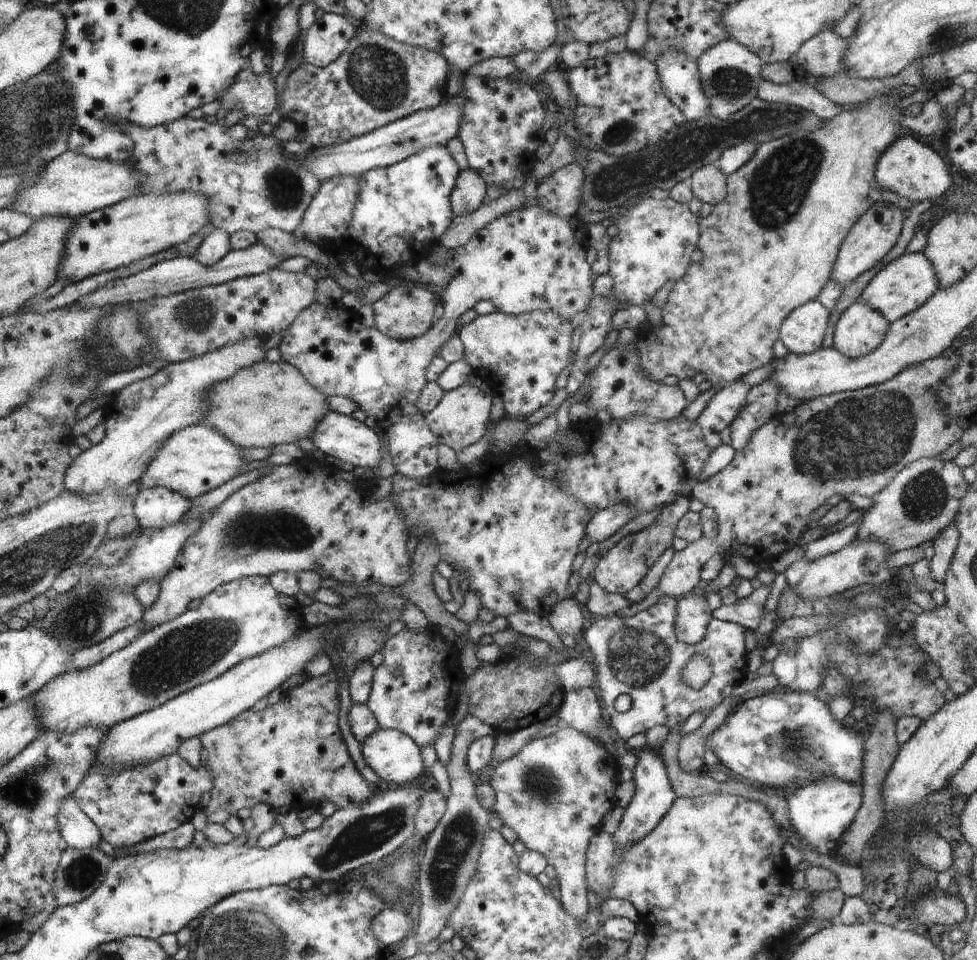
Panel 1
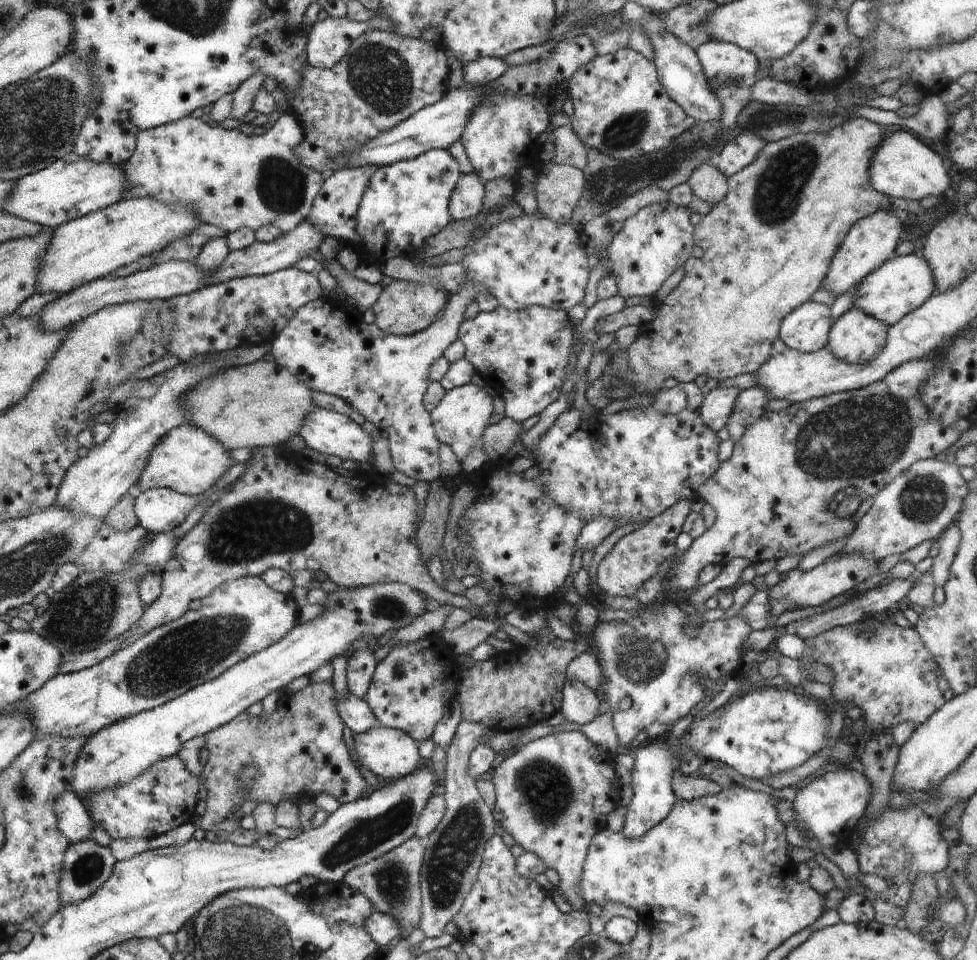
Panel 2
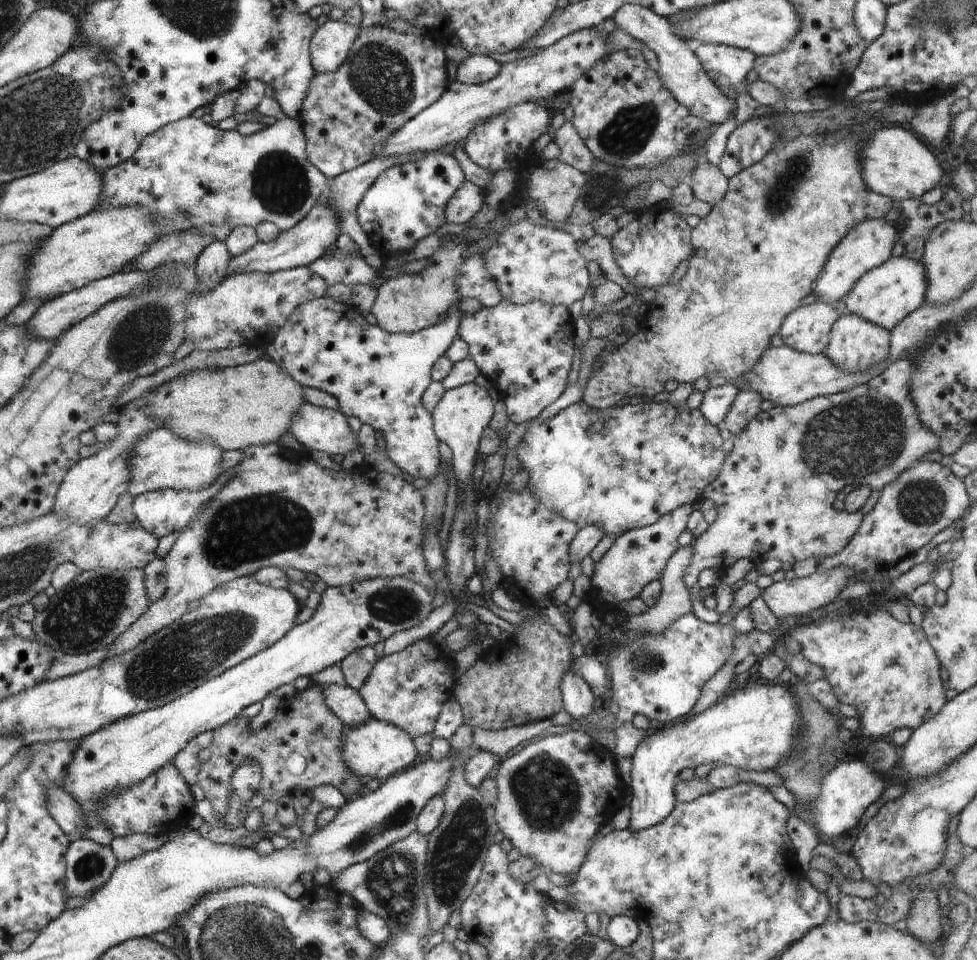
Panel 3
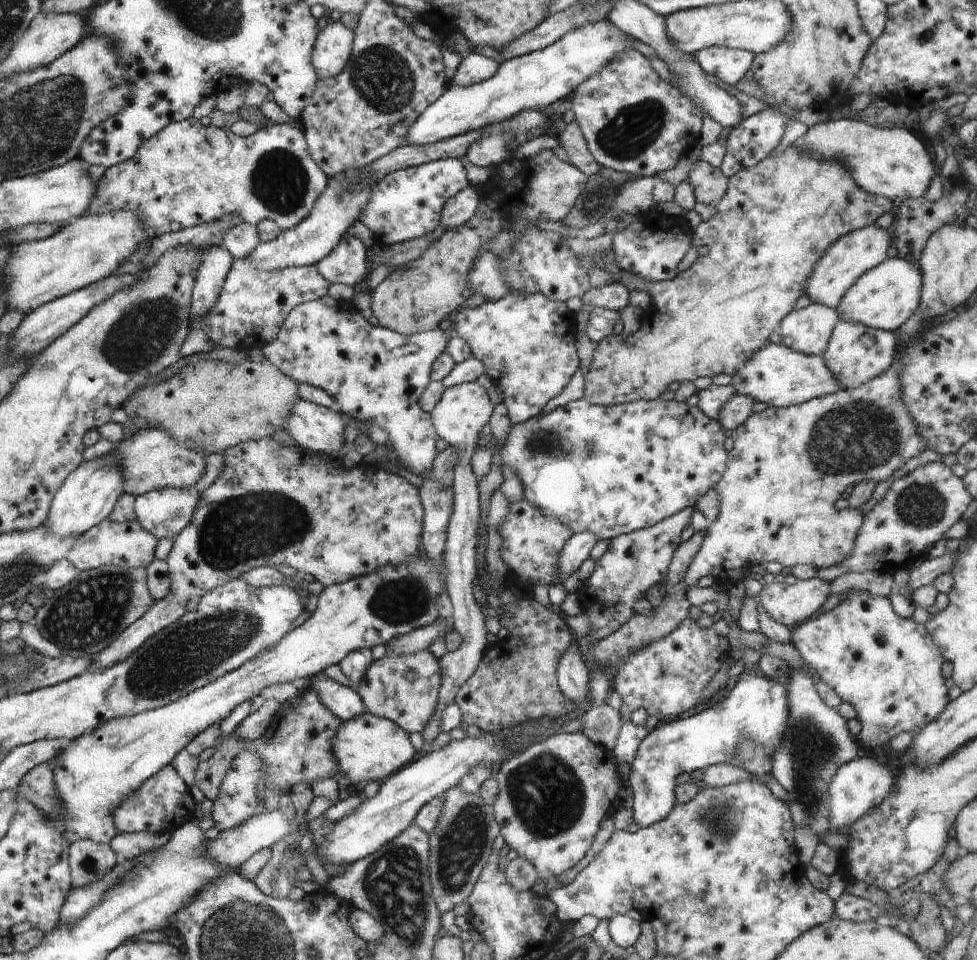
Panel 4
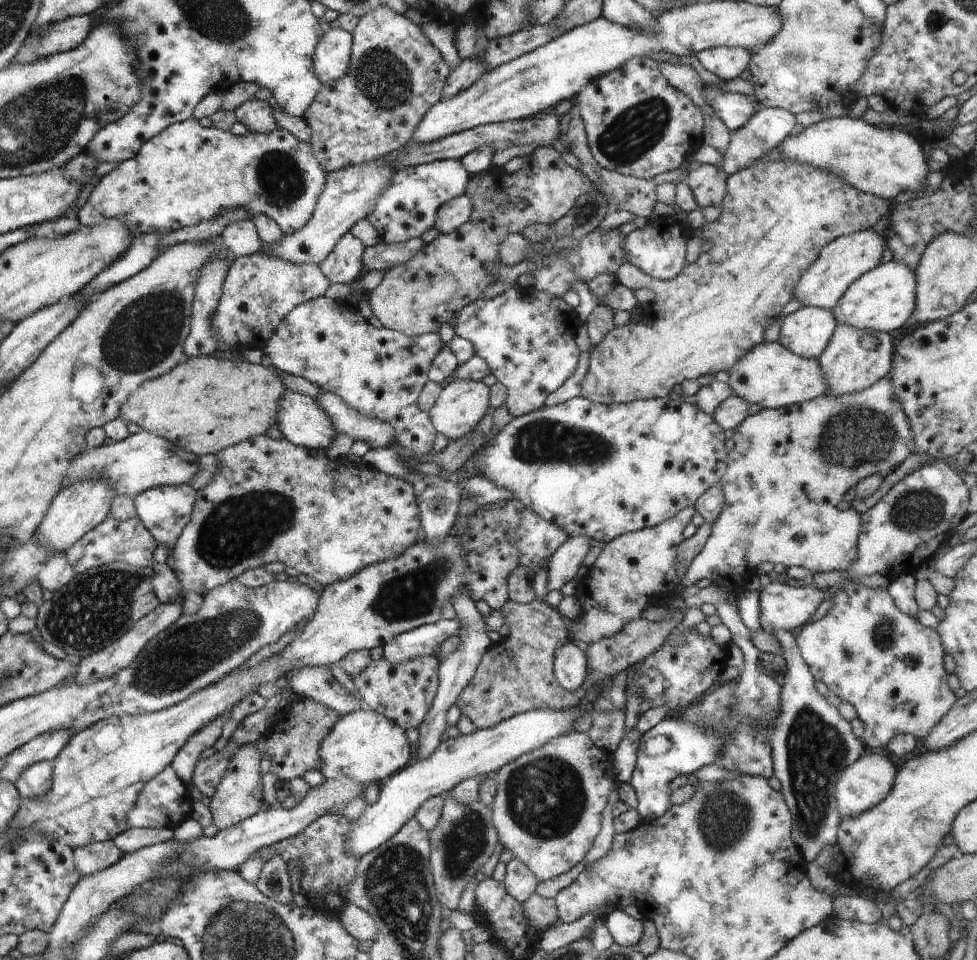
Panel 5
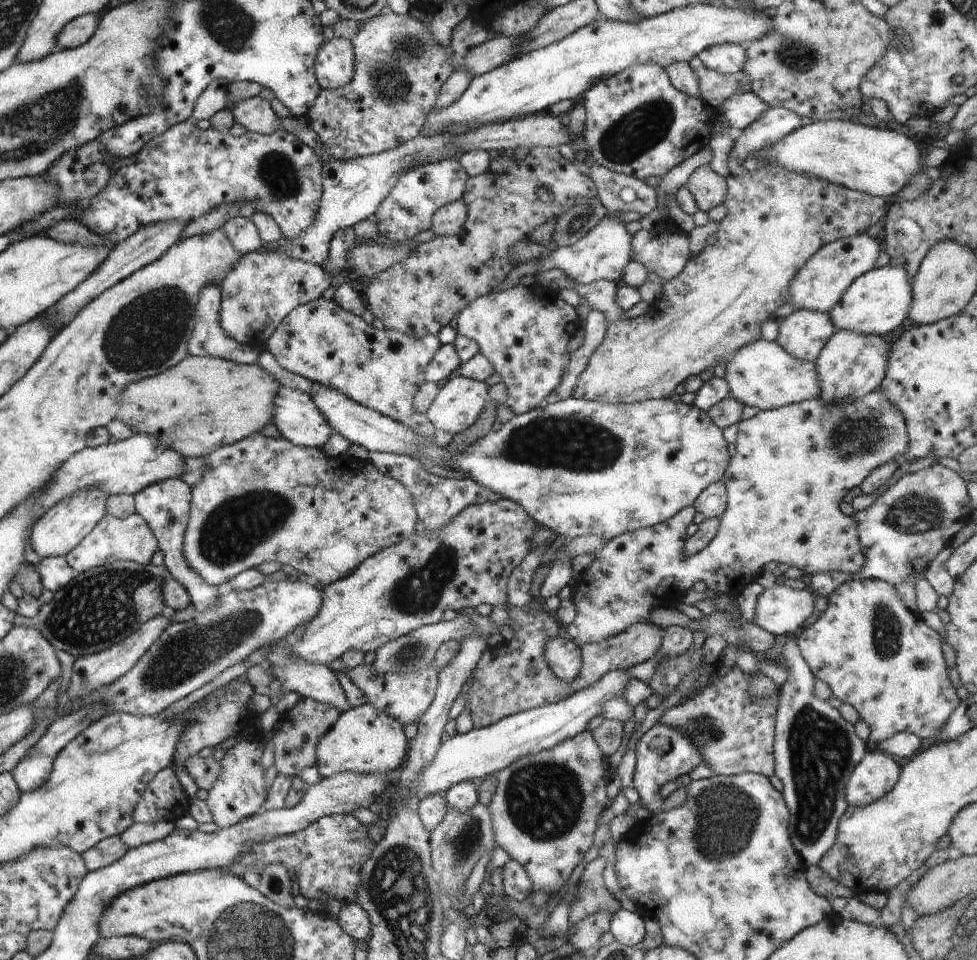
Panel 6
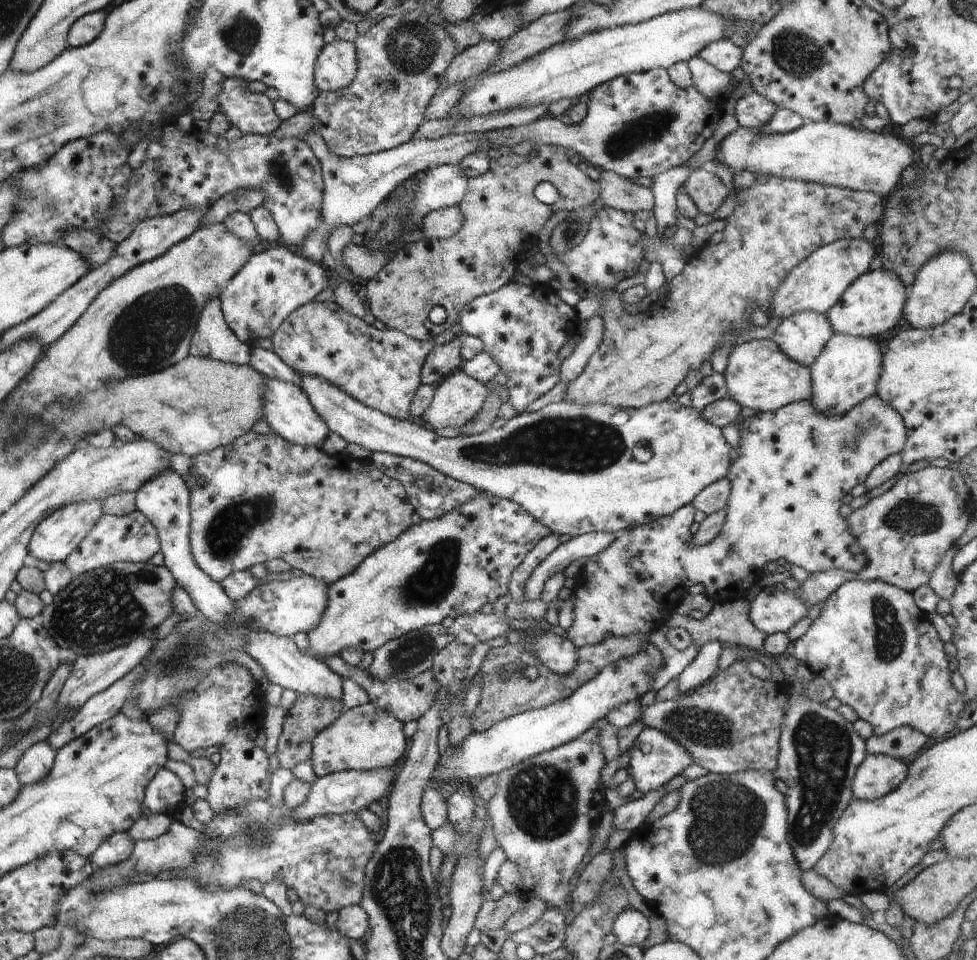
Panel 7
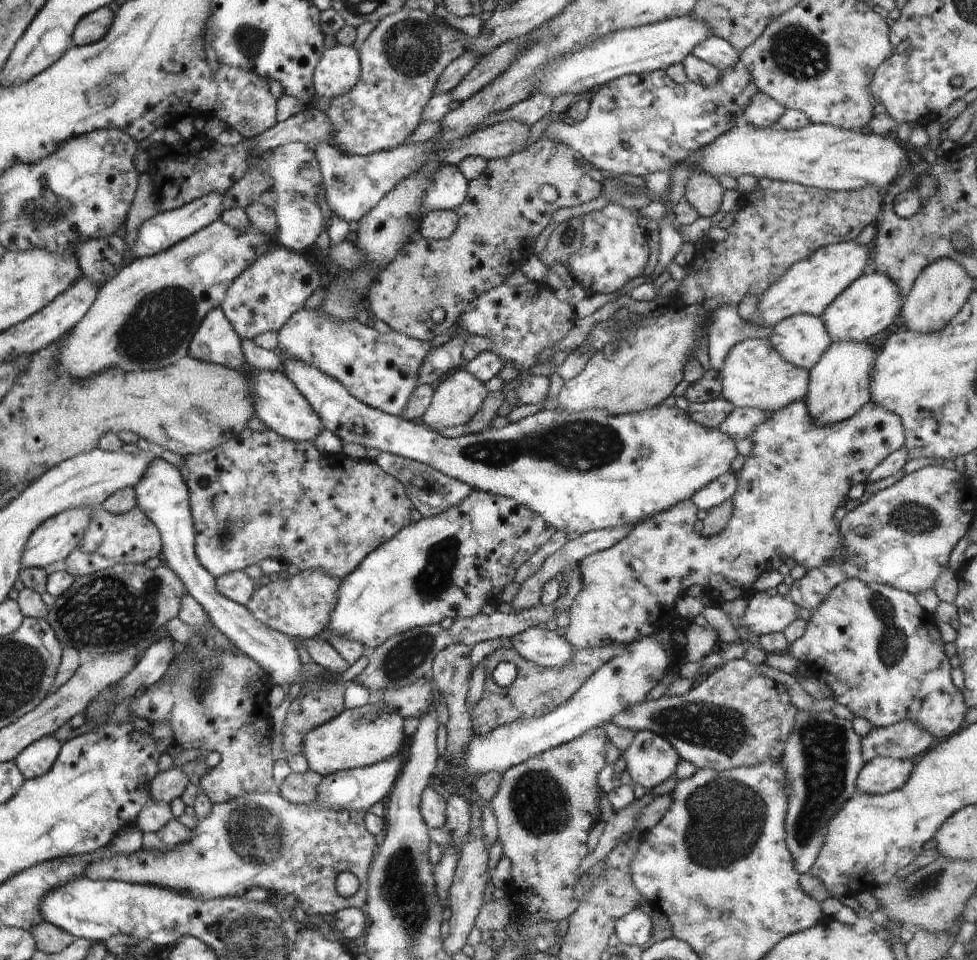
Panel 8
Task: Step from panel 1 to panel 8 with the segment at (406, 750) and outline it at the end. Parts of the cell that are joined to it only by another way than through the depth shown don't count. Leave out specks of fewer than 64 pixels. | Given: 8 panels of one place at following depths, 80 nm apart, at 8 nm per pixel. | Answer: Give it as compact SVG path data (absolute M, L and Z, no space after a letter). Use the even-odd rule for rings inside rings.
M371 701L361 707L345 708L335 719L316 727L306 736L301 753L306 757L309 769L325 777L390 758L400 752L404 736L403 716L389 704Z

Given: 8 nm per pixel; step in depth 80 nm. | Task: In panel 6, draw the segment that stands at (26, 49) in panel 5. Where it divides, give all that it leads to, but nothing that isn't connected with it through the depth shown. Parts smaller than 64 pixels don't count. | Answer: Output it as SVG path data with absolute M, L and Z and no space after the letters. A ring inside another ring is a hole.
M98 13L80 15L78 18L71 20L60 31L57 50L75 49L87 43L98 30L101 21L102 18Z

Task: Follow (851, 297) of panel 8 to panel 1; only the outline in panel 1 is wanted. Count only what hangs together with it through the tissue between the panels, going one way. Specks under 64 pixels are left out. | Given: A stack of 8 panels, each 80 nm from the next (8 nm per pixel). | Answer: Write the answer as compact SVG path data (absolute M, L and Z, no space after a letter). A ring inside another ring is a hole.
M905 252L891 260L867 283L859 300L879 312L889 323L920 308L937 290L939 282L932 263L923 252Z

